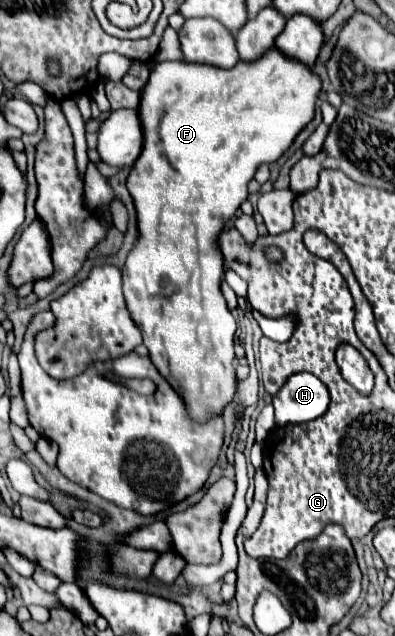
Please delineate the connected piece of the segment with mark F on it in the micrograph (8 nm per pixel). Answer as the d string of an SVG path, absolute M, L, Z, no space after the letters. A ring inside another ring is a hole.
M276 45L272 49L268 49L262 57L258 57L256 61L238 61L232 69L220 69L220 67L212 67L212 65L186 63L186 61L156 61L154 71L150 73L150 79L142 91L142 101L140 101L138 109L140 109L140 117L144 121L144 149L142 149L142 155L138 157L136 165L132 167L132 171L128 175L128 181L126 181L126 187L128 187L130 195L134 197L140 237L138 237L134 249L130 251L128 261L122 269L124 299L126 299L128 311L136 323L136 327L140 329L140 333L144 337L144 345L150 353L154 367L170 383L170 387L180 395L180 399L186 405L188 417L198 421L198 423L206 423L208 419L222 415L222 411L234 399L236 383L238 383L236 371L234 371L236 319L232 317L230 309L226 307L224 295L220 291L220 281L224 277L224 269L222 269L222 253L216 247L216 239L218 239L224 223L228 219L232 219L236 209L242 205L242 201L246 201L246 197L248 197L246 185L248 185L248 179L254 177L256 169L264 163L270 165L270 163L278 161L288 151L288 147L294 143L296 135L314 119L320 91L322 91L320 77L302 61L286 57L284 53L280 53L280 49Z

